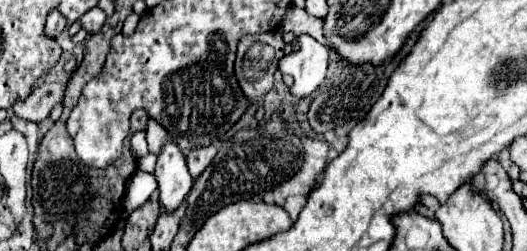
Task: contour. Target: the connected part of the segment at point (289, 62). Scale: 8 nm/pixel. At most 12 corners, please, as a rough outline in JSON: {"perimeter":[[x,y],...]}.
{"perimeter":[[310,35],[280,61],[294,77],[292,97],[310,97],[324,81],[330,49]]}

